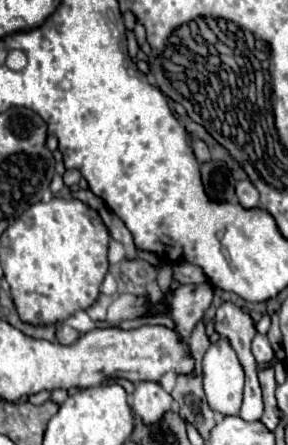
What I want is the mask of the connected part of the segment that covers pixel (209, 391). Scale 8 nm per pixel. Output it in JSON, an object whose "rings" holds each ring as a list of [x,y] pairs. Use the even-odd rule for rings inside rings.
{"rings":[[[225,339],[211,345],[203,357],[203,387],[209,407],[221,415],[237,415],[243,399],[245,371]]]}

